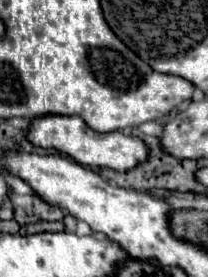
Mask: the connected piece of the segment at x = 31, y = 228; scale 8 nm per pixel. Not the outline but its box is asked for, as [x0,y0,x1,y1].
[21,222,63,234]

